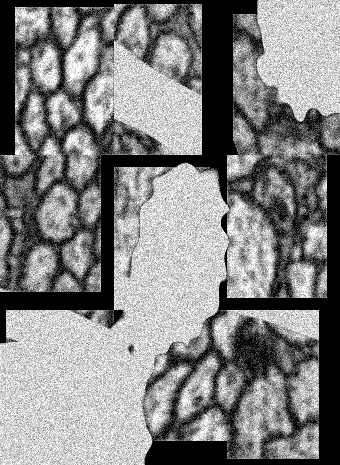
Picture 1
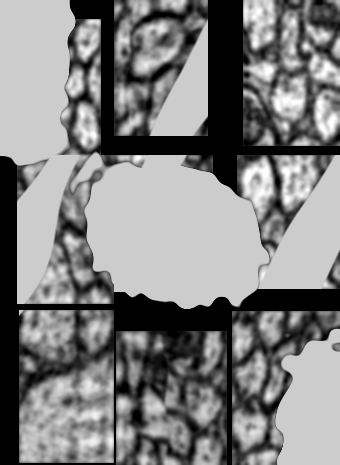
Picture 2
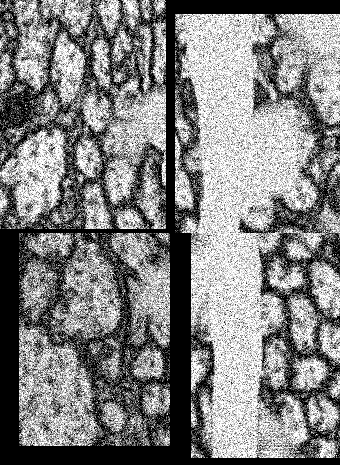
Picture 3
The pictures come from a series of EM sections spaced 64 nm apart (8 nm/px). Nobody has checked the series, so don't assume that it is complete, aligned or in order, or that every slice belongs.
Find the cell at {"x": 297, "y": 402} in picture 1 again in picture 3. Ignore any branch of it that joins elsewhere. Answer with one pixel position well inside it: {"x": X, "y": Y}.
{"x": 69, "y": 59}

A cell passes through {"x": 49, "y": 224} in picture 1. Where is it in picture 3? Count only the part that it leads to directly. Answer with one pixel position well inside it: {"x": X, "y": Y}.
{"x": 135, "y": 247}

